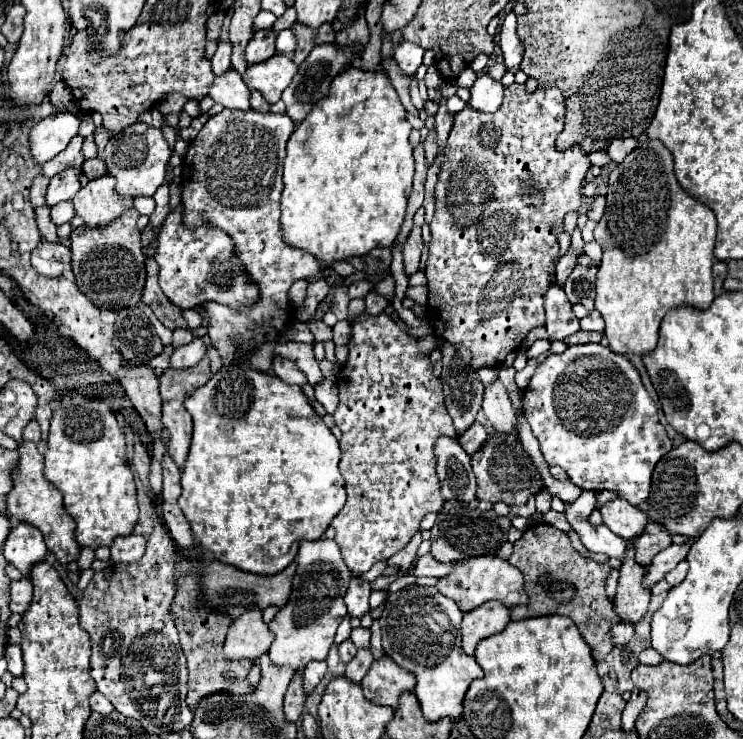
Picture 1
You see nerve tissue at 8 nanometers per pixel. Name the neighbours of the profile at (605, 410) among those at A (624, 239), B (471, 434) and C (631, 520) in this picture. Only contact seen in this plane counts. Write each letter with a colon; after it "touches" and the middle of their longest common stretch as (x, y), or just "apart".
A: touches (615, 352)
B: apart
C: touches (629, 502)

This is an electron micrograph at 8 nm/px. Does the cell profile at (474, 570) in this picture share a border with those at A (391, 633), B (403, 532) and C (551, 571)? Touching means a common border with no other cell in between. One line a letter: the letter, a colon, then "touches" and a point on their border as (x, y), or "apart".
A: touches (448, 597)
B: apart
C: touches (523, 585)

